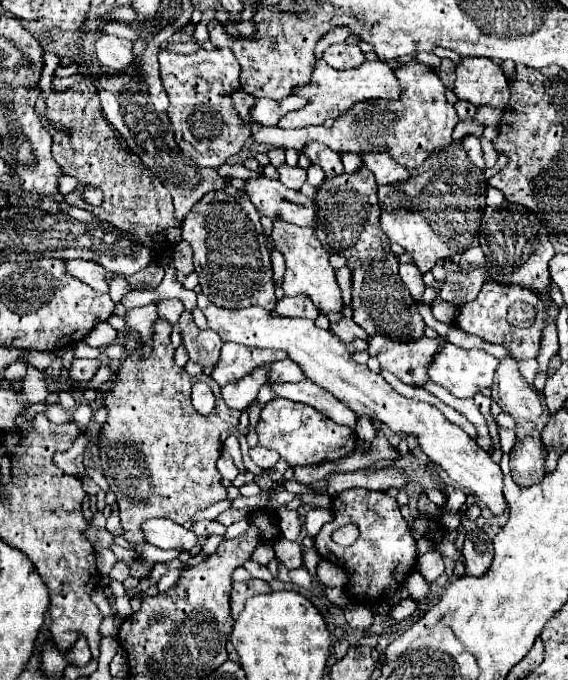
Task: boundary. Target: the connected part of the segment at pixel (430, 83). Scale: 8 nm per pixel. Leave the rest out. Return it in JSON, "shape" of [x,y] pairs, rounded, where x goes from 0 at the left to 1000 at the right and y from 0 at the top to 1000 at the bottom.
{"shape":[[[722,91],[711,100],[694,103],[704,124],[715,129],[708,135],[708,144],[697,150],[676,150],[676,147],[644,147],[627,153],[609,165],[609,171],[588,176],[588,185],[574,191],[570,185],[560,188],[525,188],[525,191],[496,191],[496,188],[472,188],[454,179],[430,179],[440,191],[447,206],[489,215],[489,218],[521,218],[532,221],[532,215],[542,206],[563,206],[574,215],[581,215],[588,224],[651,224],[651,221],[683,221],[687,229],[704,238],[711,247],[725,250],[743,244],[743,238],[754,232],[757,224],[789,215],[796,209],[796,191],[806,182],[803,159],[792,156],[782,144],[782,126],[775,115],[764,109],[761,100],[743,97],[736,91]]]}

